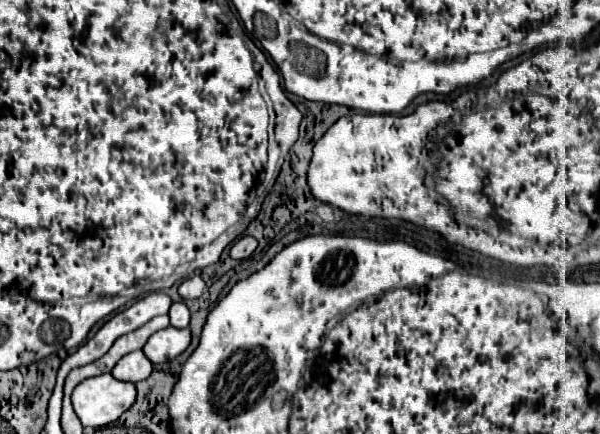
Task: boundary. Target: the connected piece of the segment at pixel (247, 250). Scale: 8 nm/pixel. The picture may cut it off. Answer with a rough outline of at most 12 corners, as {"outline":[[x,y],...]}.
{"outline":[[243,236],[231,246],[231,258],[249,258],[257,248],[253,236]]}

